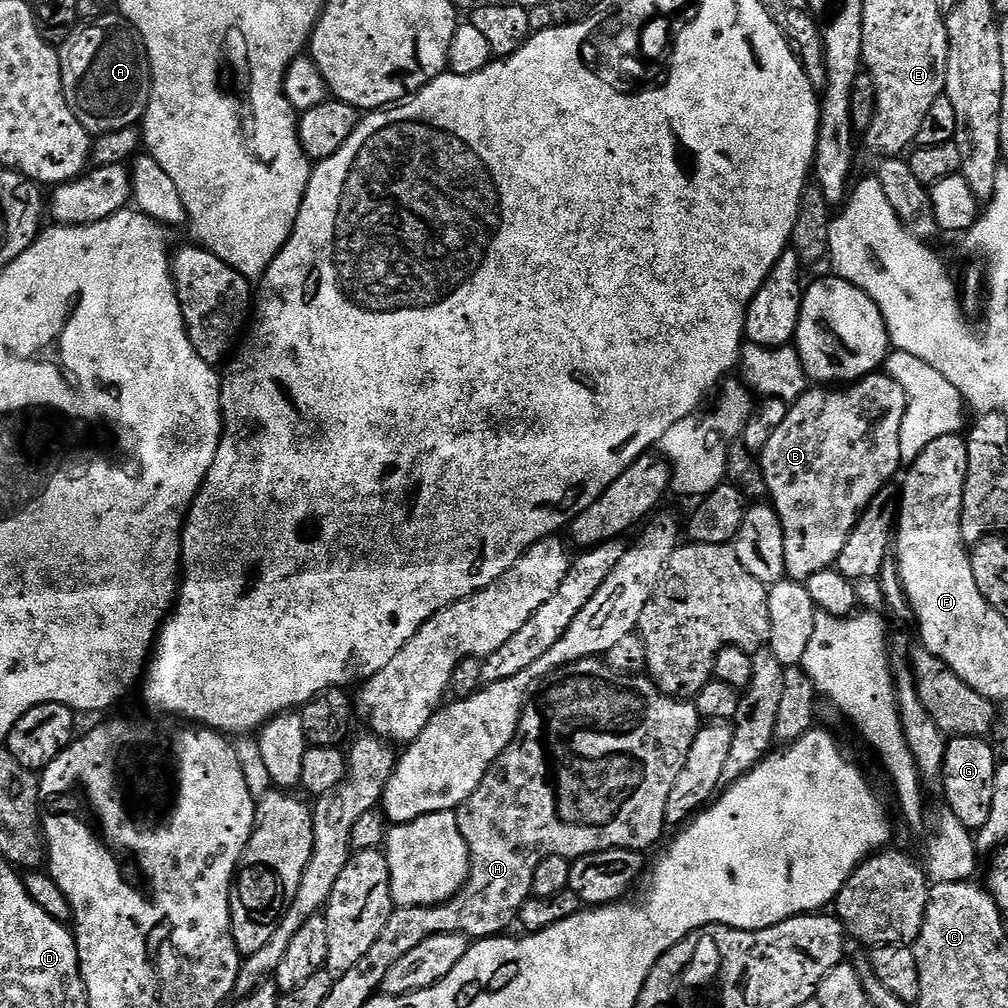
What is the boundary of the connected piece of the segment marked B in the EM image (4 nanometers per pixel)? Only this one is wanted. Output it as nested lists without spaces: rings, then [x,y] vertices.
[[[877,370],[863,380],[833,391],[836,393],[832,400],[824,400],[824,392],[823,387],[816,386],[799,396],[758,456],[768,487],[767,495],[782,526],[787,579],[801,582],[807,582],[814,574],[835,565],[838,554],[842,554],[842,546],[846,546],[850,530],[854,530],[864,508],[874,494],[891,481],[888,479],[902,468],[900,431],[908,399],[902,386],[898,386],[892,376]]]

